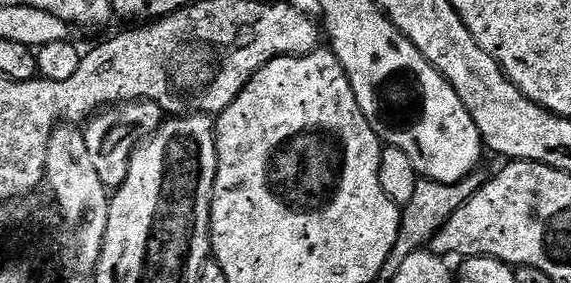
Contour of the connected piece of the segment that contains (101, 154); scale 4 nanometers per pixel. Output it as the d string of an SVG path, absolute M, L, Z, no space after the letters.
M138 99L135 103L117 104L116 111L119 111L122 116L119 117L115 127L110 127L111 112L106 109L99 111L84 127L88 154L90 154L100 181L104 181L104 185L108 189L117 189L126 180L130 168L130 159L135 151L150 136L155 135L164 122L164 113L160 109L160 105L156 105L147 99Z

